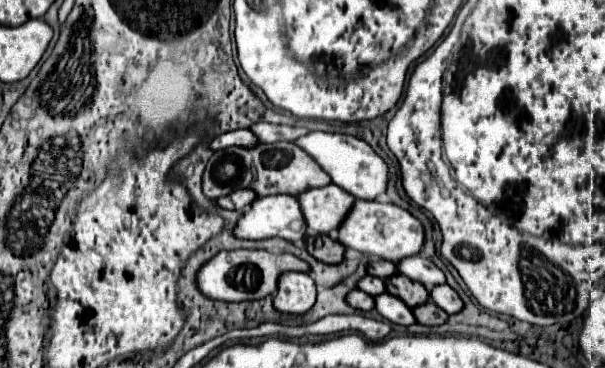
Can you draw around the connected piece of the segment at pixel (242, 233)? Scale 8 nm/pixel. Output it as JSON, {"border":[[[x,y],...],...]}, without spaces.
{"border":[[[278,194],[256,198],[242,214],[234,234],[246,240],[280,236],[284,240],[304,240],[306,222],[296,196]]]}

